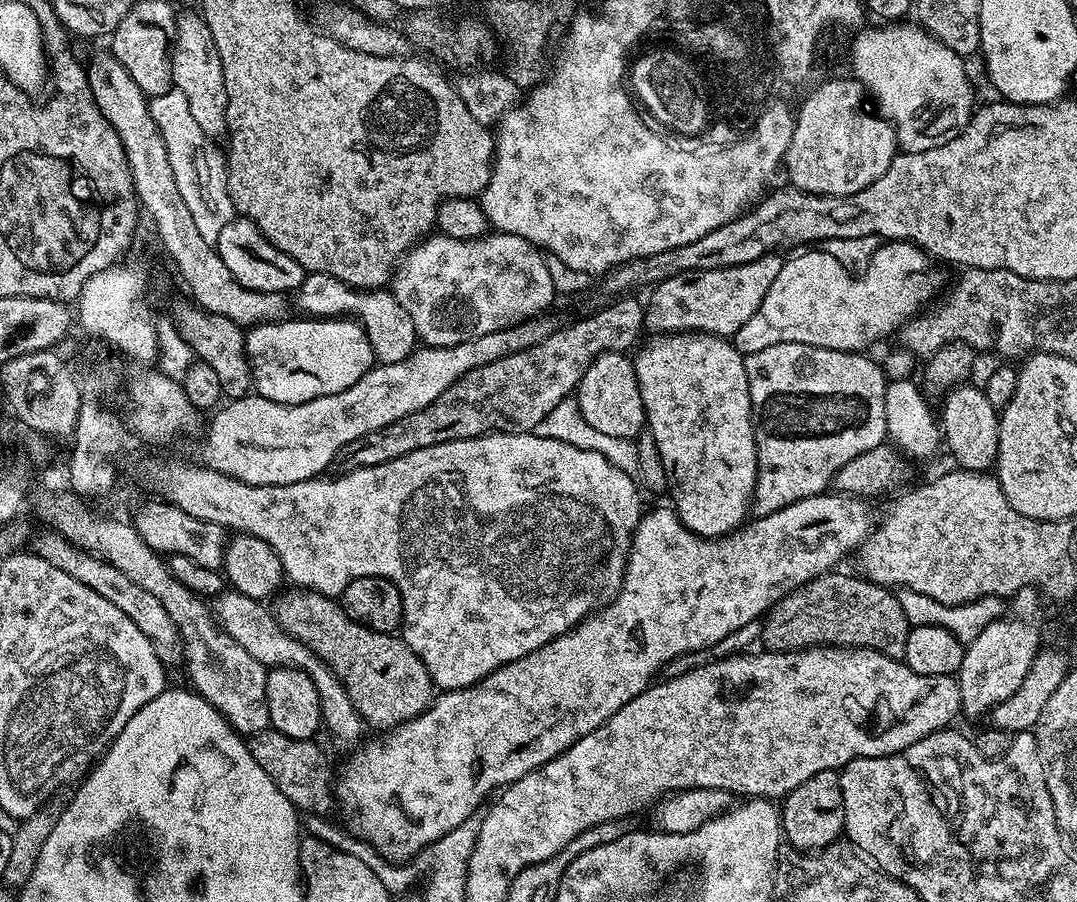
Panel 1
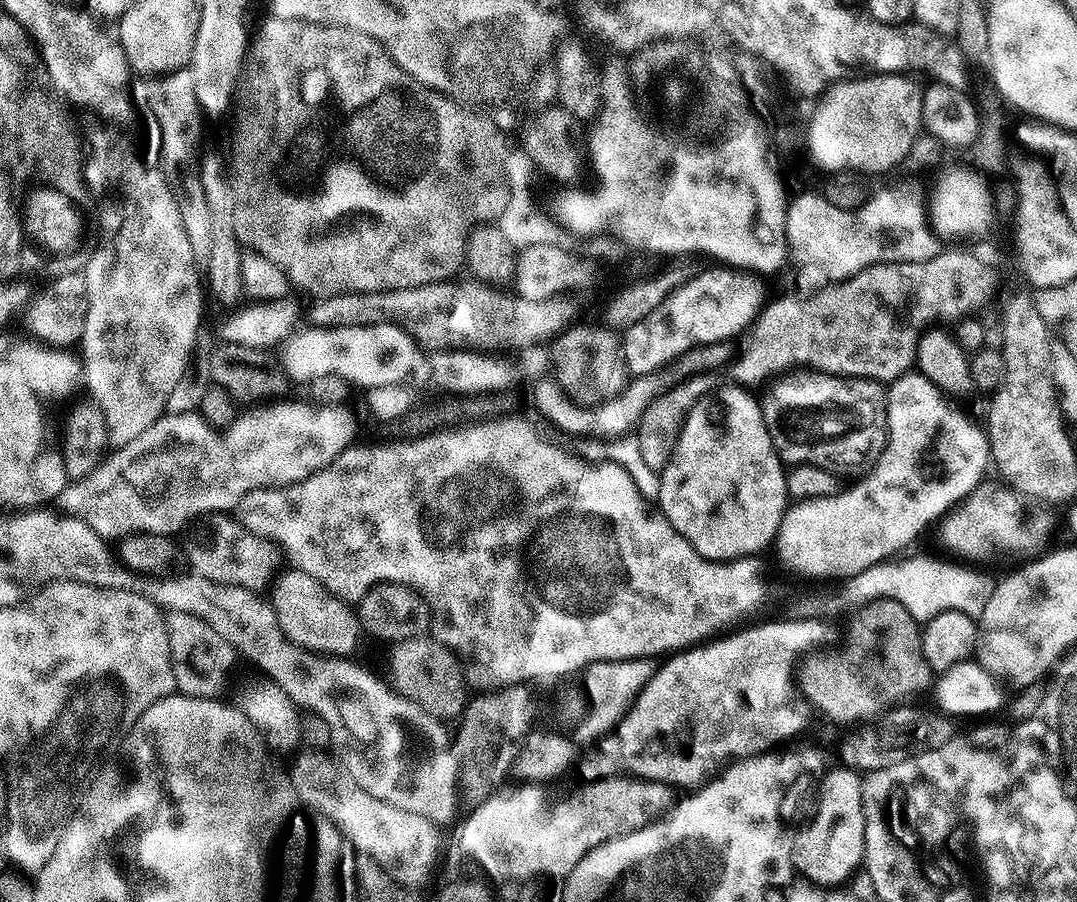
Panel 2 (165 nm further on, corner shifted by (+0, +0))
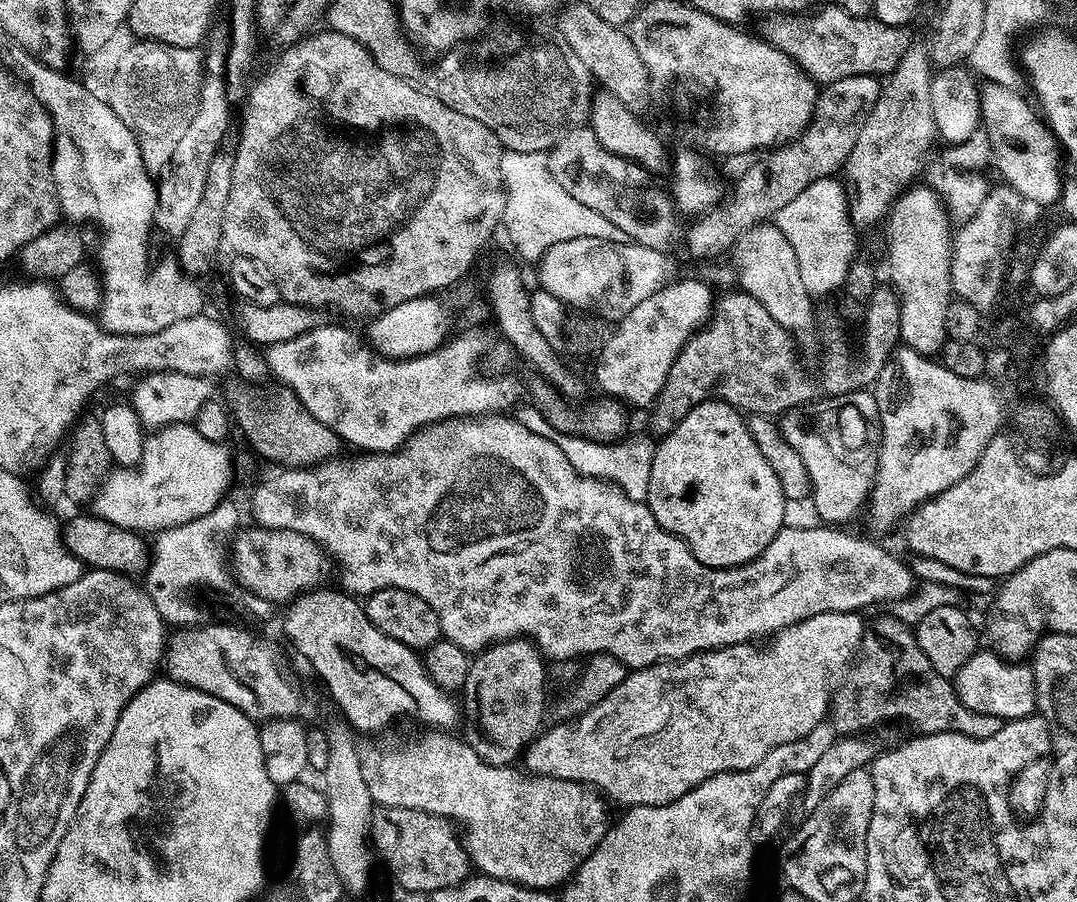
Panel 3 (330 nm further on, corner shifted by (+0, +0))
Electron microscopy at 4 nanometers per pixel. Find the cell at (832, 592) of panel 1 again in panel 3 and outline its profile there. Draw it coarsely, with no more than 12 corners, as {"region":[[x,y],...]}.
{"region":[[891,614],[834,697],[840,734],[909,720],[925,736],[994,738]]}

